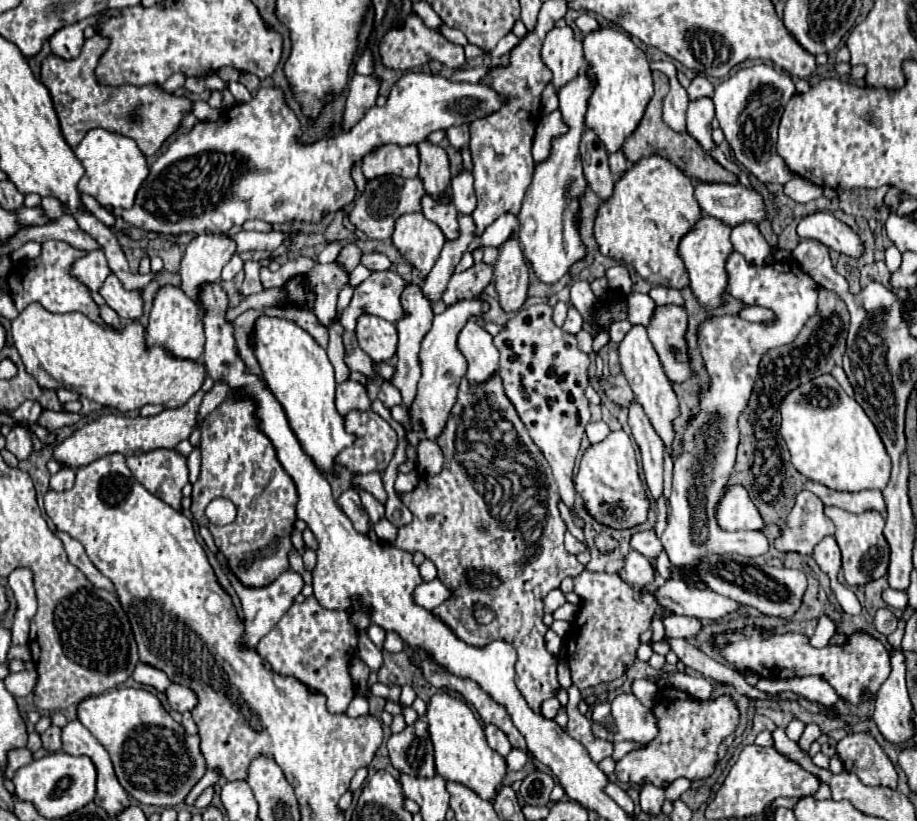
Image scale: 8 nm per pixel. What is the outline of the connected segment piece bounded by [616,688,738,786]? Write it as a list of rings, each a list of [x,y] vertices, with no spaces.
[[[666,688],[658,692],[654,716],[658,718],[660,734],[642,750],[634,750],[616,762],[616,776],[620,782],[628,784],[652,782],[654,786],[662,786],[662,782],[674,782],[676,778],[682,776],[692,782],[708,778],[714,772],[718,760],[716,758],[718,744],[728,734],[732,734],[738,724],[738,710],[730,696],[698,702],[676,688]]]

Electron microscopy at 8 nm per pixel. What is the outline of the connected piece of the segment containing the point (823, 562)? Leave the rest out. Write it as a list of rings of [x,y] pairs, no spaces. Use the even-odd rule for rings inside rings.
[[[832,536],[822,538],[822,540],[814,546],[812,558],[816,560],[816,564],[818,564],[832,580],[836,580],[836,574],[838,574],[842,562],[840,562],[838,544],[836,544],[836,540],[834,540]]]

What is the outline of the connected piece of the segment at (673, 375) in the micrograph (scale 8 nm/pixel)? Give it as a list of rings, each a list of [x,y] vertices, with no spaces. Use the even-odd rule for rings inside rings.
[[[660,306],[648,326],[648,338],[660,356],[660,364],[672,384],[682,384],[692,376],[686,344],[688,314],[678,306]]]

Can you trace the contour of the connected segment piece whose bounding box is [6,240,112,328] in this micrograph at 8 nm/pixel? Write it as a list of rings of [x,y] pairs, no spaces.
[[[48,240],[42,244],[42,254],[34,260],[20,260],[6,276],[6,284],[8,284],[8,292],[10,298],[14,302],[14,306],[22,312],[28,304],[32,302],[40,302],[46,310],[50,312],[82,312],[84,316],[88,316],[90,320],[94,320],[96,324],[104,326],[104,328],[112,328],[108,326],[102,316],[100,316],[100,306],[92,300],[92,294],[88,290],[86,284],[82,284],[78,278],[74,278],[70,274],[74,262],[78,258],[86,256],[84,250],[72,248],[66,242],[60,240]]]

